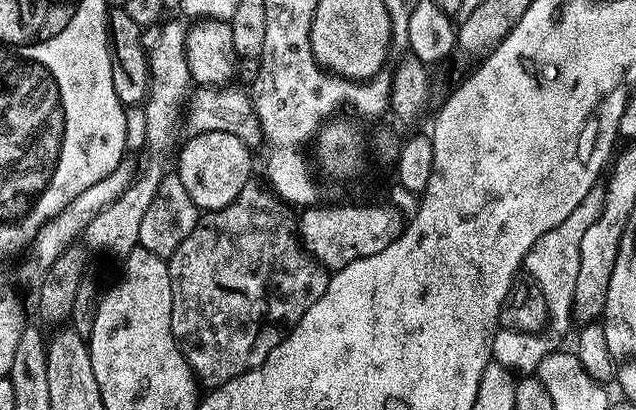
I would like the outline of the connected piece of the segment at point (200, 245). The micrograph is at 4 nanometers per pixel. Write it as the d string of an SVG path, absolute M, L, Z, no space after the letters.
M258 180L249 181L245 184L245 188L241 188L237 200L233 200L220 210L204 213L193 228L193 232L189 232L185 240L181 240L181 248L177 248L177 252L173 252L169 260L167 271L171 277L171 331L175 333L175 340L182 347L187 363L191 365L191 371L204 387L220 386L260 366L267 360L269 352L273 352L273 348L277 348L277 344L281 344L281 340L286 338L287 333L301 320L301 316L305 316L305 312L309 312L309 308L313 308L313 304L317 304L321 296L325 296L325 288L329 284L331 274L326 266L315 261L301 245L301 238L297 233L296 215L294 213L291 215L289 211L283 210L283 207L285 202L275 190L263 187Z

